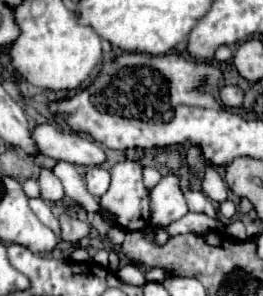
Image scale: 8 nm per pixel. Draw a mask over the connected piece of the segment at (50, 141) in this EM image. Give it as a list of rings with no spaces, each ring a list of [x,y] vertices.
[[[52,124],[36,126],[32,136],[40,148],[40,154],[48,158],[64,160],[76,166],[102,166],[106,162],[106,152],[94,140],[78,134],[66,134]]]

